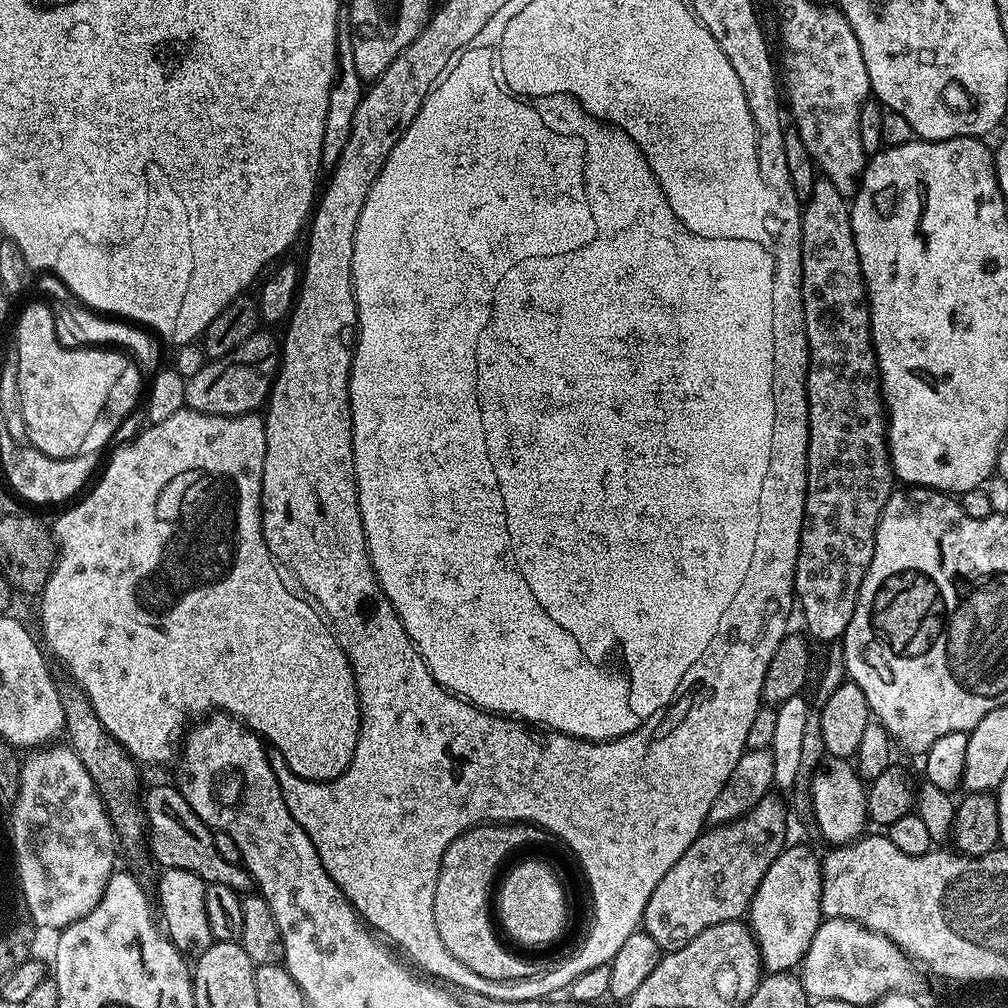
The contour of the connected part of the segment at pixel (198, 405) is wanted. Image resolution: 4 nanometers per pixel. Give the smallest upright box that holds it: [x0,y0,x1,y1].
[185,330,281,416]

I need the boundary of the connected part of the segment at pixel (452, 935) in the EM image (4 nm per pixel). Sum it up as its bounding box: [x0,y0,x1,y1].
[434,822,546,982]

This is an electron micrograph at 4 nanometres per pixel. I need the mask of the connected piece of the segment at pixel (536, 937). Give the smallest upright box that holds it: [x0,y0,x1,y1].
[494,860,568,948]

